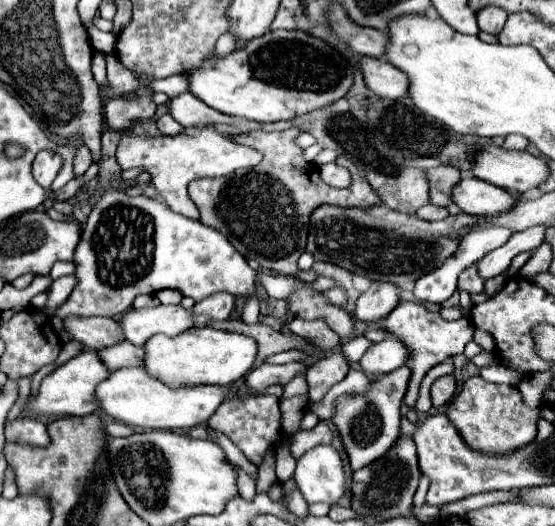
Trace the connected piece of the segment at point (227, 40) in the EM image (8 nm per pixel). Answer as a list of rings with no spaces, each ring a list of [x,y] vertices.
[[[231,32],[223,34],[223,36],[217,40],[215,50],[217,50],[217,56],[225,56],[225,54],[233,52],[233,50],[235,50],[235,36],[231,36]]]

